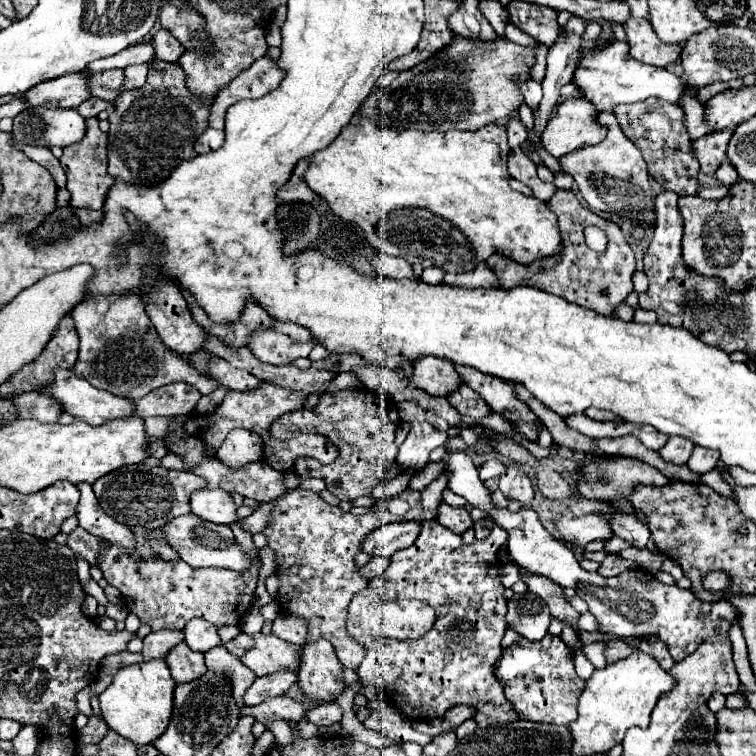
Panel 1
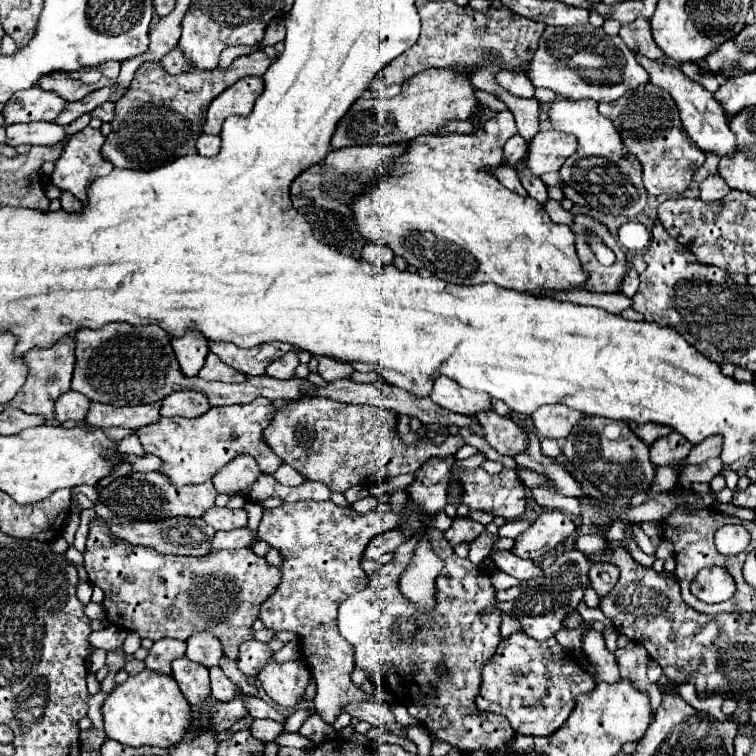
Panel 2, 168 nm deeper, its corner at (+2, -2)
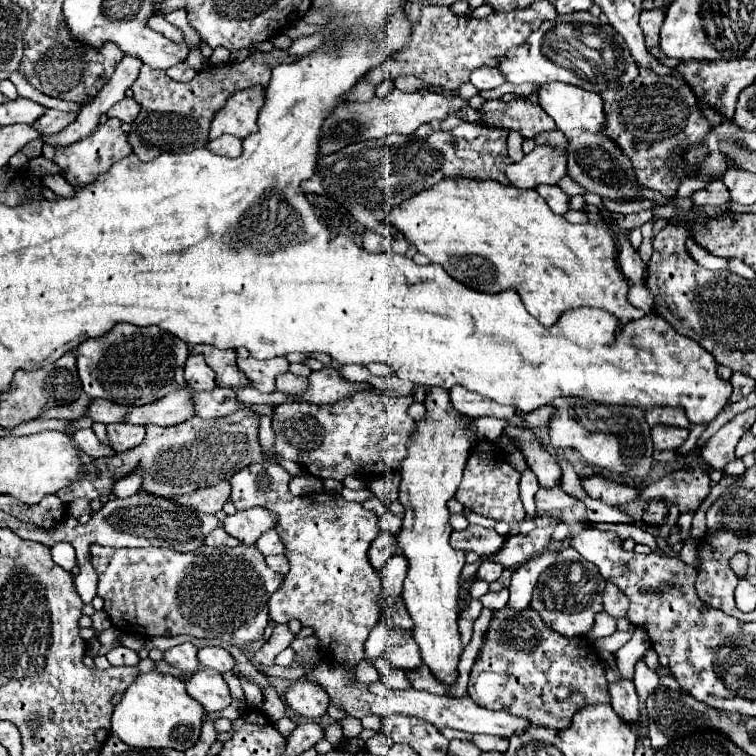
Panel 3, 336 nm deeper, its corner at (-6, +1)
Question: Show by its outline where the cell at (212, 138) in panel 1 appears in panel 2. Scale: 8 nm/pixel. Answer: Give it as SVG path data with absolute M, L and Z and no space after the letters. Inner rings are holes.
M201 134L197 140L197 150L201 156L215 156L221 150L221 138L211 134Z

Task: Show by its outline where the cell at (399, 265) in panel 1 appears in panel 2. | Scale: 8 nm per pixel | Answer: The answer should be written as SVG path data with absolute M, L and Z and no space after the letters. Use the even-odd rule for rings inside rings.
M367 242L361 250L361 258L371 264L391 264L393 262L393 252L389 246L381 246L375 242Z

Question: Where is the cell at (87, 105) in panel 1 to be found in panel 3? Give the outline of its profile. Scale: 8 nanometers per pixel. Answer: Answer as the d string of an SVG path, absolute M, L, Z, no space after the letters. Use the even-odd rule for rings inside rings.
M125 97L121 103L113 105L109 111L107 111L107 117L117 117L119 121L123 123L131 123L139 113L139 107L137 103L131 99L131 97Z

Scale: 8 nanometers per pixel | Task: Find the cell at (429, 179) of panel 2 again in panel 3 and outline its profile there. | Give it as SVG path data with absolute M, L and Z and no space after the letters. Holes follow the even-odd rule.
M453 175L443 177L441 183L393 207L387 219L393 227L397 227L405 241L417 249L417 253L429 257L431 263L441 265L459 283L485 293L497 293L509 287L515 289L527 311L545 327L551 327L567 309L583 305L601 307L617 315L621 321L641 319L645 315L645 311L627 301L629 283L613 259L615 243L611 229L595 223L573 225L561 215L549 211L549 205L539 193L527 193L525 189L503 185L493 179Z

